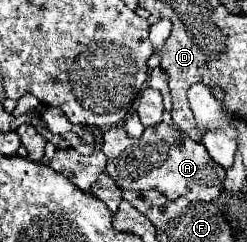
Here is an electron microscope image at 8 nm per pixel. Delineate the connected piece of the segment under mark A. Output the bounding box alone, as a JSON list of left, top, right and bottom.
[102,124,226,202]

